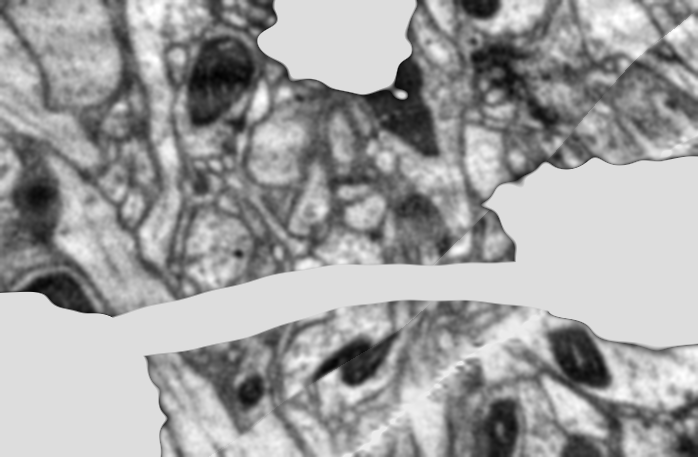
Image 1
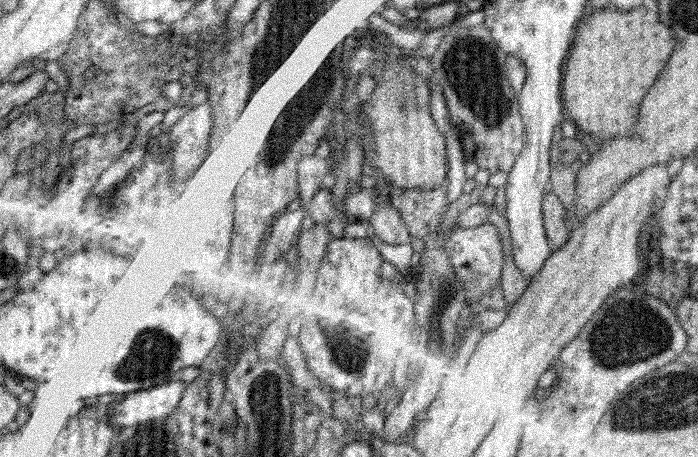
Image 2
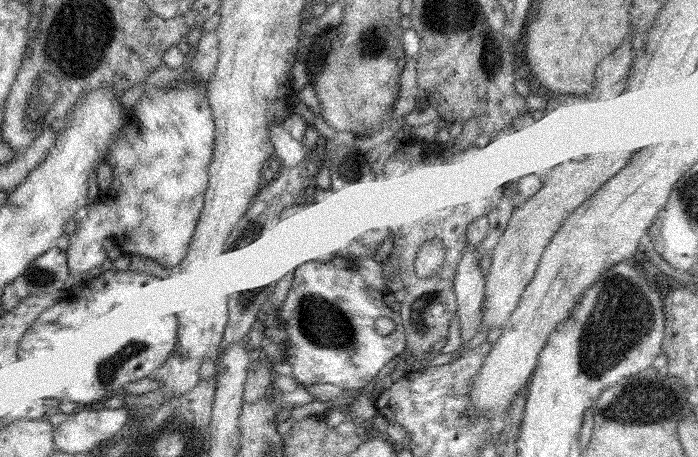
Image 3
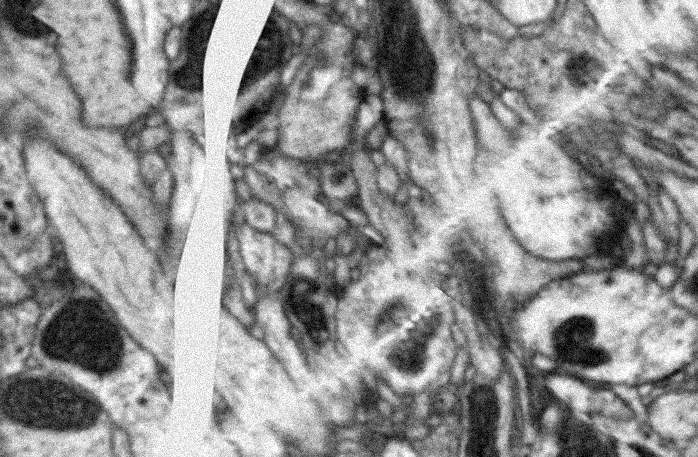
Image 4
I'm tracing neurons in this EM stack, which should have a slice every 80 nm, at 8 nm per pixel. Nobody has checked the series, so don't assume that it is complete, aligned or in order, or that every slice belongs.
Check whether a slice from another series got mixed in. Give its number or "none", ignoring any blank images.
none

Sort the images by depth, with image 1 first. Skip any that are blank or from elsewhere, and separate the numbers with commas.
1, 2, 4, 3

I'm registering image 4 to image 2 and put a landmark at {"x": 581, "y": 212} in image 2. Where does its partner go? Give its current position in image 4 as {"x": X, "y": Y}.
{"x": 126, "y": 205}

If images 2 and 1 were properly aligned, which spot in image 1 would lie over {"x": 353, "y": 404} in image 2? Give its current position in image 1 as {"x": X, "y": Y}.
{"x": 361, "y": 409}

